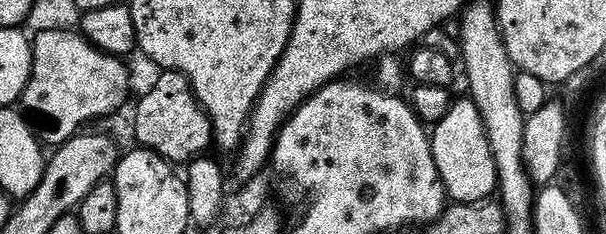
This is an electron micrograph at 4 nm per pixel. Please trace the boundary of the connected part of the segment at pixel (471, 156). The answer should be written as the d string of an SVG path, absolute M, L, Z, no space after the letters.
M471 98L449 102L448 111L431 128L432 156L445 196L453 203L482 203L497 190L496 166L482 117Z

